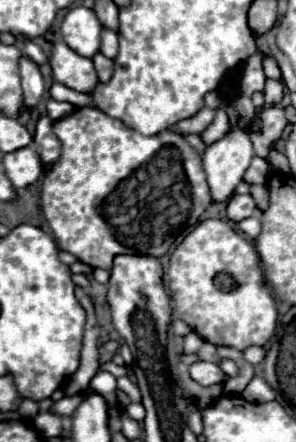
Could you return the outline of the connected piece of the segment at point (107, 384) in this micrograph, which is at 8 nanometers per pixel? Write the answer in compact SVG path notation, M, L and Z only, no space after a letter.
M100 371L100 373L92 379L90 387L92 387L96 393L100 393L100 395L108 395L108 393L112 393L112 391L116 389L116 377L114 377L112 373L108 373L108 371Z

